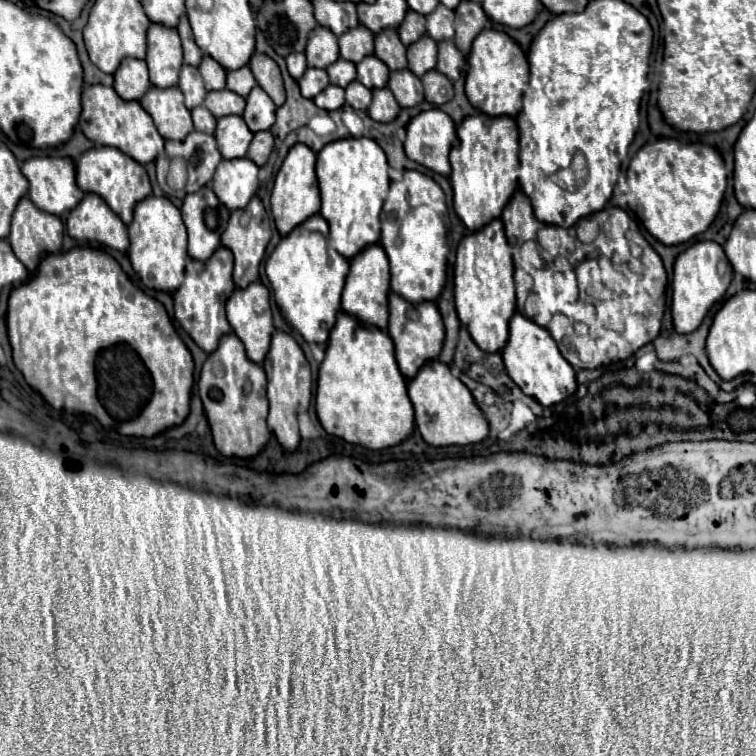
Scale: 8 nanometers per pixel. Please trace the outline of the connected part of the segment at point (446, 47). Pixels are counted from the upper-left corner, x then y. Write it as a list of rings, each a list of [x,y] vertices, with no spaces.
[[[443,40],[439,42],[439,60],[437,60],[437,70],[443,72],[449,80],[459,80],[461,70],[465,66],[465,56],[461,50],[457,50],[457,46],[453,44],[453,40]]]

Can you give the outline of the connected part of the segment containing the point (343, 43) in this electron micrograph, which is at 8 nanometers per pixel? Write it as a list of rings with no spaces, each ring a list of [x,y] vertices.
[[[357,26],[339,36],[339,48],[343,60],[357,64],[359,60],[363,60],[363,56],[373,54],[373,34],[365,26]]]

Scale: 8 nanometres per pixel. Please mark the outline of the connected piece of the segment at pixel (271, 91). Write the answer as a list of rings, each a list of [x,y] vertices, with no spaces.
[[[255,52],[251,56],[251,60],[249,60],[249,68],[251,68],[257,84],[271,96],[271,100],[277,106],[283,106],[285,88],[283,88],[283,80],[281,80],[279,66],[269,56]]]

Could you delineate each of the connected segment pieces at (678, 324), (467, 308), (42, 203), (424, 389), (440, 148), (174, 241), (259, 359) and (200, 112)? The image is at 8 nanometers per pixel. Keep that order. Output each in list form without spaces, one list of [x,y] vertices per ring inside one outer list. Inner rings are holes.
[[[695,242],[675,260],[673,270],[673,300],[671,300],[671,314],[673,314],[673,328],[679,334],[689,334],[697,330],[707,316],[709,308],[723,298],[727,286],[731,284],[733,268],[717,242]]]
[[[499,218],[479,232],[465,236],[457,246],[455,262],[455,308],[471,338],[485,352],[499,352],[509,336],[509,318],[515,314],[515,282],[511,246]]]
[[[31,158],[21,166],[21,174],[29,182],[29,198],[31,202],[49,214],[65,214],[67,210],[75,208],[79,200],[83,198],[83,190],[75,182],[75,166],[69,158]]]
[[[439,360],[423,364],[419,374],[409,380],[409,398],[415,408],[415,426],[429,446],[477,444],[489,434],[489,422],[469,388],[451,374],[447,364]]]
[[[427,110],[421,112],[419,116],[415,116],[409,126],[407,126],[407,138],[405,138],[405,152],[411,160],[415,160],[417,164],[441,174],[441,176],[449,176],[451,174],[451,166],[449,166],[449,150],[451,144],[455,144],[455,124],[453,120],[443,112],[443,110]],[[423,148],[429,148],[427,154],[423,154]]]
[[[149,196],[135,206],[135,218],[129,224],[129,260],[141,282],[151,290],[163,290],[173,294],[183,282],[187,264],[187,232],[181,220],[181,212],[165,198]]]
[[[261,282],[249,284],[245,290],[237,288],[233,296],[227,300],[227,320],[233,328],[233,332],[239,336],[239,340],[245,346],[247,358],[255,364],[263,364],[267,356],[267,348],[271,344],[273,334],[273,318],[271,318],[271,304],[269,304],[269,290]]]
[[[197,106],[191,110],[191,116],[193,116],[193,124],[195,124],[195,130],[199,132],[215,132],[215,124],[217,120],[213,118],[213,114],[205,108],[205,106]]]

